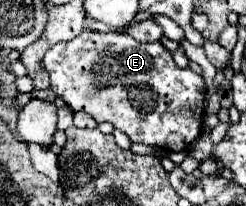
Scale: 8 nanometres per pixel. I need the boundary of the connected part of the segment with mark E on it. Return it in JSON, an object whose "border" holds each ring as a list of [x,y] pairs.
{"border":[[[83,30],[77,38],[55,44],[45,54],[43,66],[51,74],[53,92],[73,112],[87,112],[97,122],[111,122],[117,130],[125,132],[131,142],[183,152],[201,134],[199,116],[205,114],[205,82],[193,70],[179,68],[161,42],[137,42],[129,34]]]}

